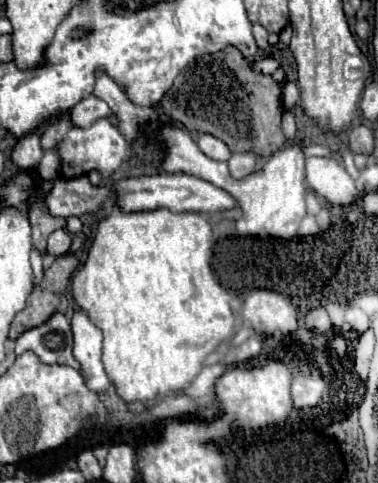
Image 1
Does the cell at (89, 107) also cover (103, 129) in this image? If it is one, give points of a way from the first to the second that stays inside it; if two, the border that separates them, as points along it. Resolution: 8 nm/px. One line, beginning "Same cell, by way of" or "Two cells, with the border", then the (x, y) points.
Two cells, with the border (68, 113), (68, 116), (70, 117), (72, 124), (75, 124), (80, 128), (89, 128), (98, 120), (109, 119)

